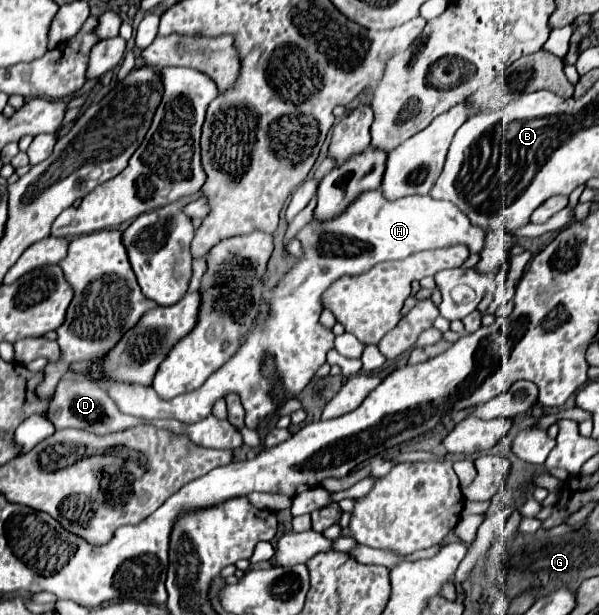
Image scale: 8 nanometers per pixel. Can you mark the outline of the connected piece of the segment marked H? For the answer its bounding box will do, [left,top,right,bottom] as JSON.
[109,189,485,429]

